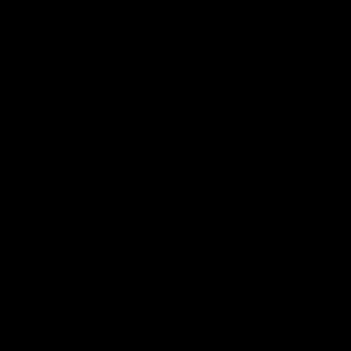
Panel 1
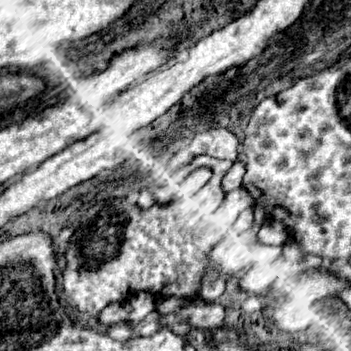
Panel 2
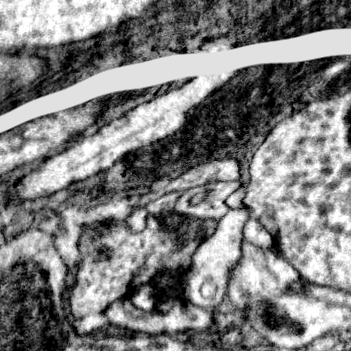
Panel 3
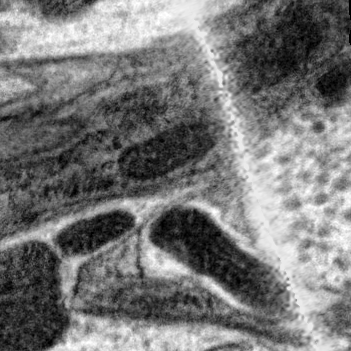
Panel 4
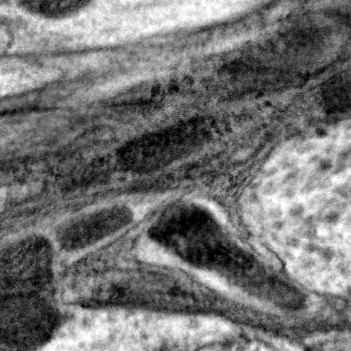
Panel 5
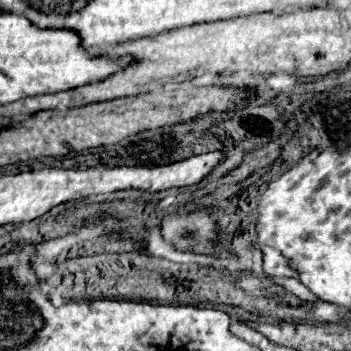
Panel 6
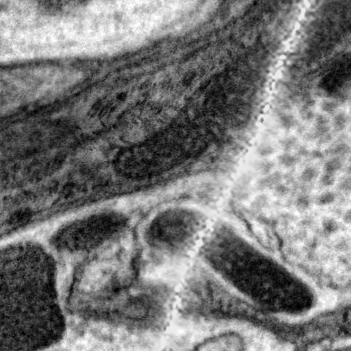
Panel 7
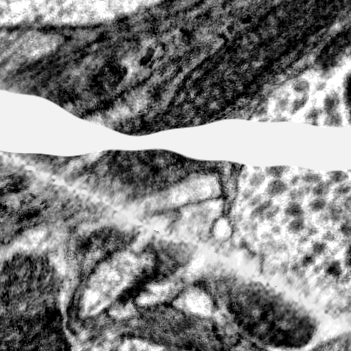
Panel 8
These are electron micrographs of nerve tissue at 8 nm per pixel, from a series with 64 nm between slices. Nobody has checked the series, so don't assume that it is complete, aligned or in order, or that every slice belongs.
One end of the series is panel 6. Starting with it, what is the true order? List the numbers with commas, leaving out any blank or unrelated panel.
6, 5, 4, 7, 8, 3, 2

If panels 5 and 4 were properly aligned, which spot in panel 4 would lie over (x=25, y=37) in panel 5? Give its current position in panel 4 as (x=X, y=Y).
(x=27, y=43)

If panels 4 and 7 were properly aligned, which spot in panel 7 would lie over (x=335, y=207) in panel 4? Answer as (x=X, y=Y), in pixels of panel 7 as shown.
(x=340, y=207)

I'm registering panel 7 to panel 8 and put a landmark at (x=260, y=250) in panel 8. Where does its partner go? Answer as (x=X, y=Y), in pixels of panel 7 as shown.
(x=272, y=218)

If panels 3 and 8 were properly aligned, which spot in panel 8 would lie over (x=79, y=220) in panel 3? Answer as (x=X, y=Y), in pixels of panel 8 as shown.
(x=82, y=222)

